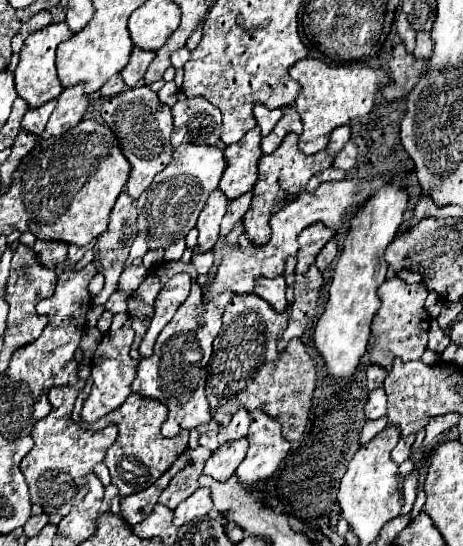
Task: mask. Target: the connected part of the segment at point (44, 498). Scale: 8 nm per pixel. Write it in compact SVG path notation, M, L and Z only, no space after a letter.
M76 386L50 388L48 400L52 404L52 412L34 424L34 448L20 462L20 470L30 488L30 502L42 506L48 516L66 516L74 502L80 502L86 496L86 474L104 460L106 450L118 436L118 428L114 424L104 430L84 430L72 420L72 406L78 392L80 390Z

